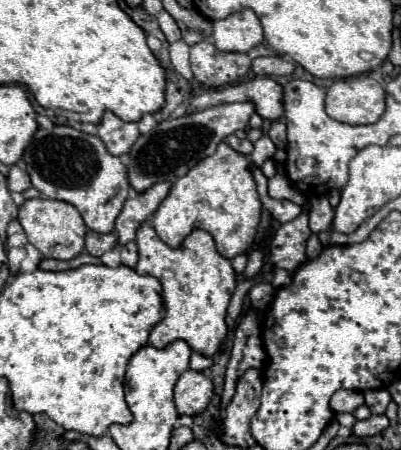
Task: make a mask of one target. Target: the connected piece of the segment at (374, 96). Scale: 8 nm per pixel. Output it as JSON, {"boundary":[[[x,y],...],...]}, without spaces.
{"boundary":[[[371,76],[337,80],[327,92],[327,114],[345,124],[373,124],[385,112],[385,90]]]}

